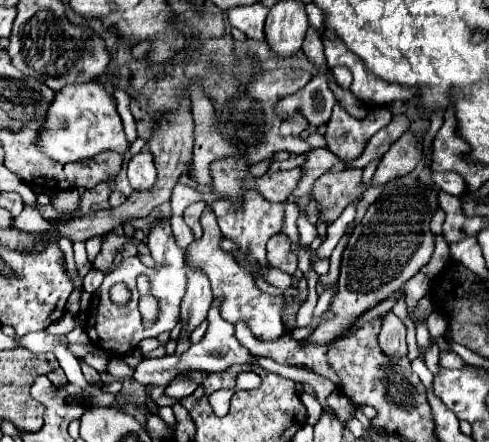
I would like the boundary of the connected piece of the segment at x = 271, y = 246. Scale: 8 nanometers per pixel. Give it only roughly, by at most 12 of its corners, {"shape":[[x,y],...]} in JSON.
{"shape":[[285,233],[269,239],[267,261],[291,275],[297,255]]}

